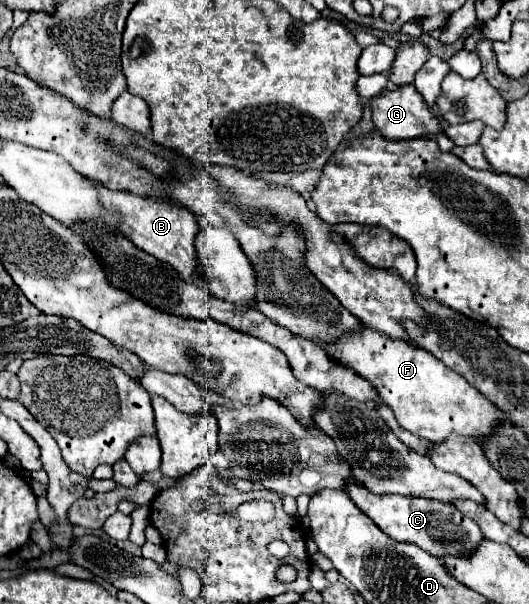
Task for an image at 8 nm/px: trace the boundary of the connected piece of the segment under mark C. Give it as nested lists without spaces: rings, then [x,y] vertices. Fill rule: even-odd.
[[[350,484],[348,494],[354,500],[354,504],[368,518],[372,518],[372,522],[384,534],[388,534],[390,538],[398,542],[416,544],[418,548],[430,552],[436,558],[444,558],[444,556],[468,558],[484,540],[484,534],[476,526],[476,522],[472,522],[454,506],[444,506],[442,502],[432,502],[428,498],[408,498],[408,496],[398,496],[398,494],[388,494],[380,498],[360,484]]]

